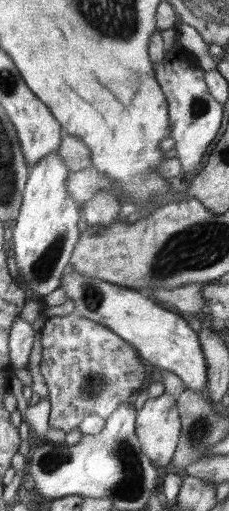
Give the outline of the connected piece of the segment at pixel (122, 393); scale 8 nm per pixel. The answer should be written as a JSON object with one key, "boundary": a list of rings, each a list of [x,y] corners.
{"boundary":[[[75,312],[49,318],[42,328],[42,359],[40,374],[49,390],[51,414],[50,426],[63,430],[66,434],[73,428],[79,427],[88,415],[98,415],[107,420],[116,411],[118,403],[128,401],[135,391],[135,396],[142,389],[145,381],[145,368],[137,351],[126,340],[120,339],[108,327],[94,321],[87,320]]]}

